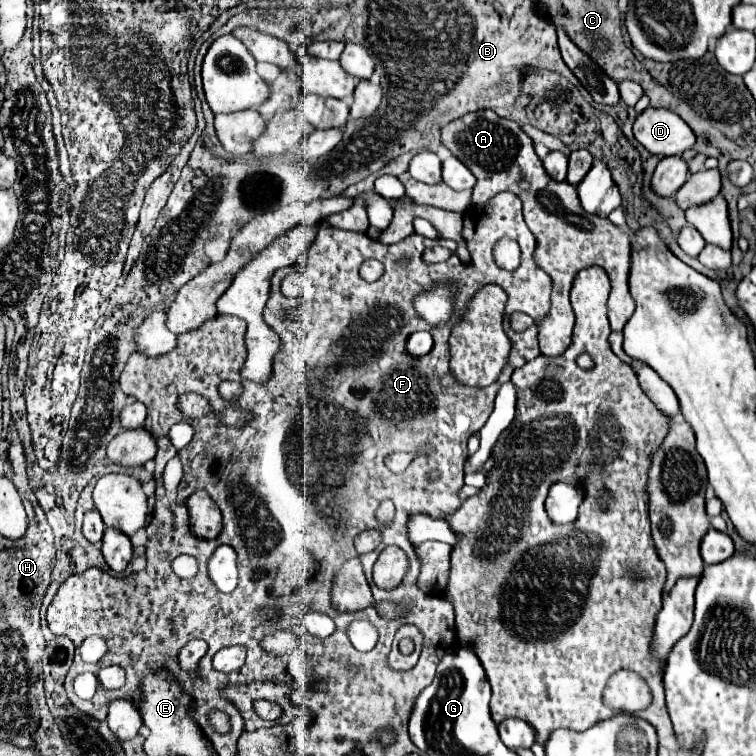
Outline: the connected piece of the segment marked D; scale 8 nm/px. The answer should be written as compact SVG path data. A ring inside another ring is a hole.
M648 106L642 114L638 114L636 122L634 122L634 138L652 154L656 156L674 156L674 154L682 154L684 150L692 148L696 142L696 136L692 132L692 128L672 110L666 108L652 108Z

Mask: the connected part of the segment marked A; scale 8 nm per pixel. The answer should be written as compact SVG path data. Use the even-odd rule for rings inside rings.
M480 110L466 114L442 128L442 144L458 156L470 172L478 178L472 202L476 206L486 206L496 192L512 192L524 204L524 218L536 240L536 260L542 270L552 278L552 306L546 318L536 322L540 352L544 356L560 356L572 342L574 310L570 304L570 290L576 274L590 266L602 266L610 278L612 290L608 298L608 320L612 330L622 330L634 312L634 300L628 290L628 270L630 270L630 238L616 224L606 218L588 214L578 200L576 186L584 174L592 168L592 154L588 150L576 150L570 154L568 182L552 180L538 154L534 152L532 140L522 132L522 128L506 118L500 118L492 110Z

